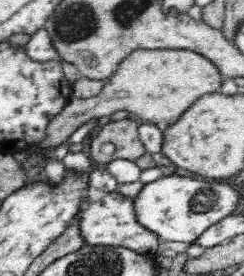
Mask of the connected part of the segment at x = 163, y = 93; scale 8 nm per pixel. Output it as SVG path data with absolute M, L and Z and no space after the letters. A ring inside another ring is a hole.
M136 49L120 63L114 75L107 79L100 95L90 99L72 97L47 125L46 139L21 153L26 162L20 164L26 170L36 167L43 160L36 149L64 144L78 127L92 117L106 117L116 111L129 111L140 123L172 125L196 99L220 91L223 82L220 75L212 60L189 49Z

